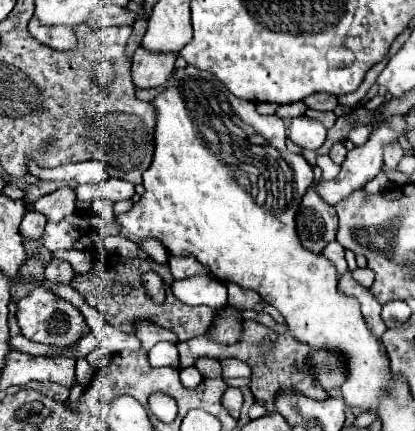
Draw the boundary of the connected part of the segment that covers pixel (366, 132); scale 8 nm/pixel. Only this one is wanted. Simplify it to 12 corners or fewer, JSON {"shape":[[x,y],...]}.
{"shape":[[358,126],[350,132],[352,144],[364,144],[370,136],[370,128]]}

